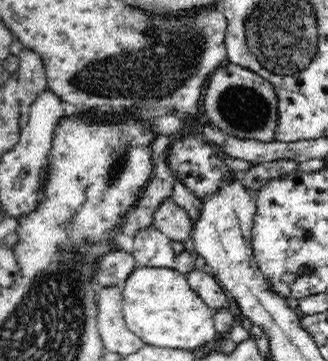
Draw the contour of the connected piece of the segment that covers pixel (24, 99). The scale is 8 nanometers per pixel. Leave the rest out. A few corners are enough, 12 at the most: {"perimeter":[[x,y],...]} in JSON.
{"perimeter":[[31,49],[19,53],[16,98],[31,105],[47,88],[41,56]]}

